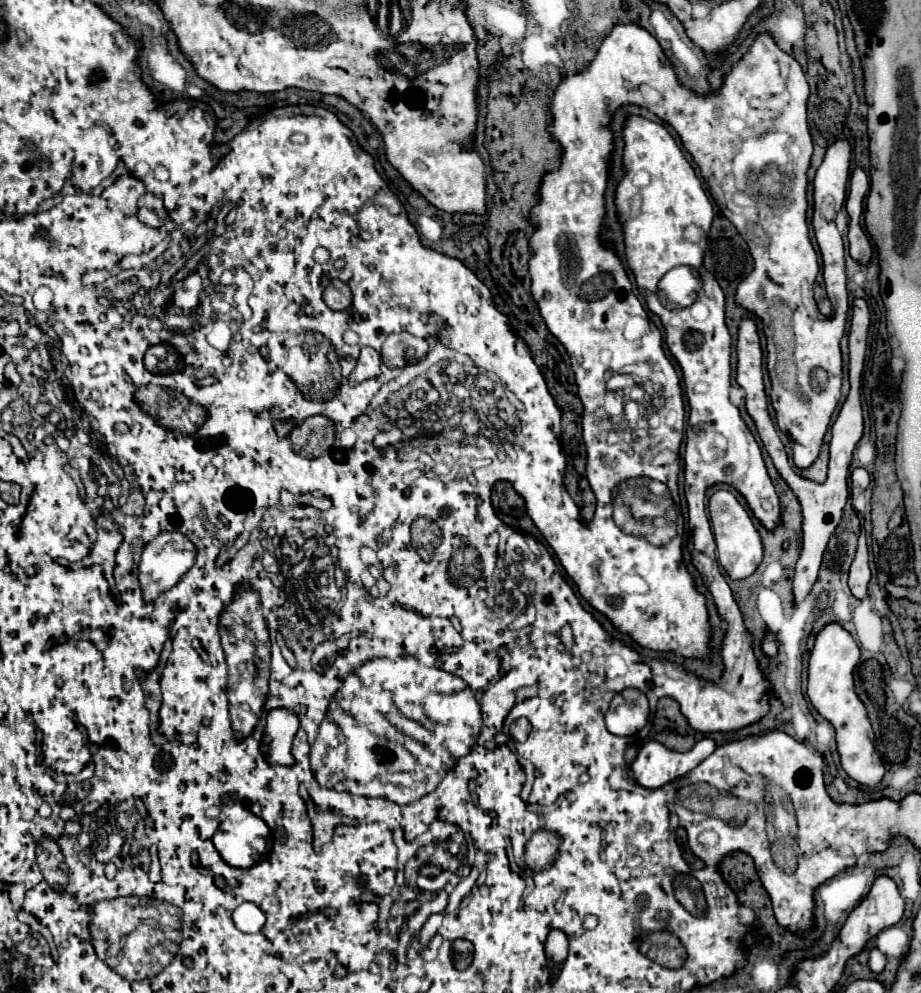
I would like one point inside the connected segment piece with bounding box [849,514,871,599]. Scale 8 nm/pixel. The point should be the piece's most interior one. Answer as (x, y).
(859, 576)

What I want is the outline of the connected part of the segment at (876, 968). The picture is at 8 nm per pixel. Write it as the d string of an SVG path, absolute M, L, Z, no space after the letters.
M871 949L871 957L869 957L869 967L873 973L881 973L885 967L885 955L879 949Z

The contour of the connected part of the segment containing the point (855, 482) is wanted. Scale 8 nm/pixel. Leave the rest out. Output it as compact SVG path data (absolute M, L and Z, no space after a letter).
M853 469L851 473L851 495L857 497L869 487L869 473L865 469Z

